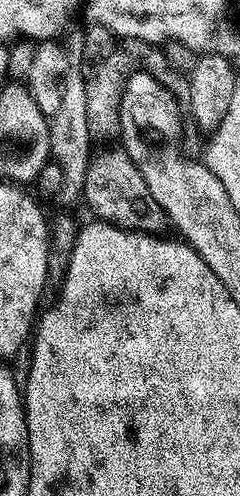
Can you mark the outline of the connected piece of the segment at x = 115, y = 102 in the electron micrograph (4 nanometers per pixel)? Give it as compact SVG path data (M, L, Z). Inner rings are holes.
M131 38L121 39L114 50L108 57L101 59L95 66L96 70L93 72L91 78L87 79L85 95L88 99L87 103L87 117L88 128L91 139L98 140L98 138L114 138L117 139L121 135L120 128L120 104L123 102L123 92L126 90L126 82L134 73L145 71L151 74L158 83L164 84L174 94L174 99L178 101L178 108L181 113L189 113L191 106L191 88L189 77L183 71L172 68L166 62L165 53L155 43L144 40L132 40Z

